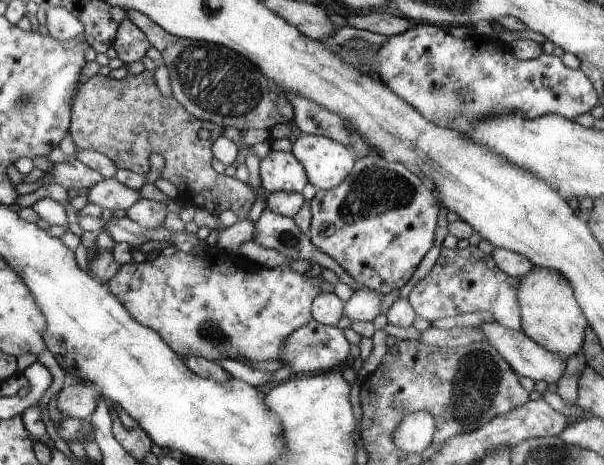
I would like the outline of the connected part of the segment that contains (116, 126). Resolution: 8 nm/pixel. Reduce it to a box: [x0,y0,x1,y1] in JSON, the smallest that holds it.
[69,70,255,221]

